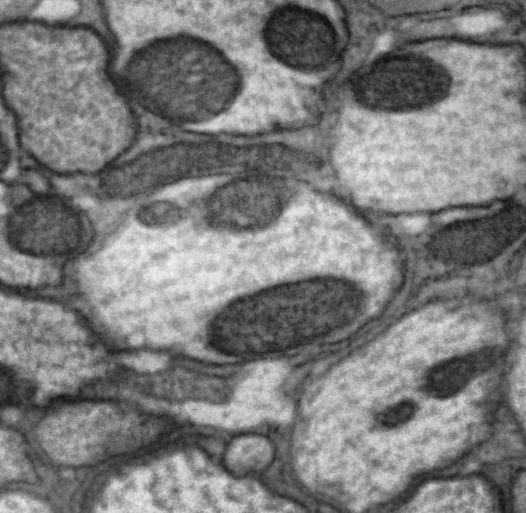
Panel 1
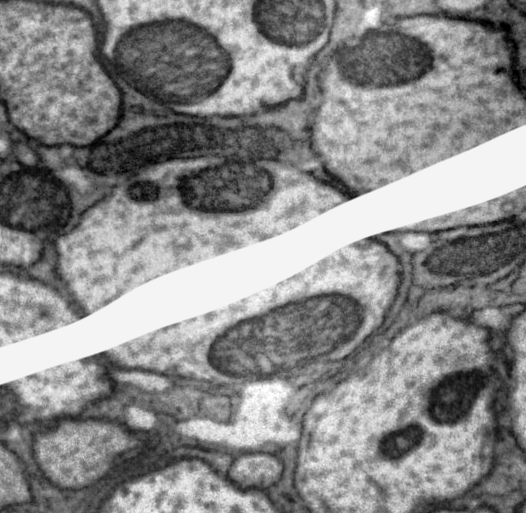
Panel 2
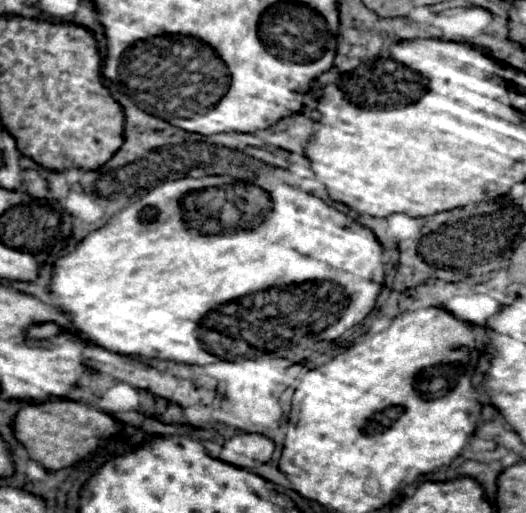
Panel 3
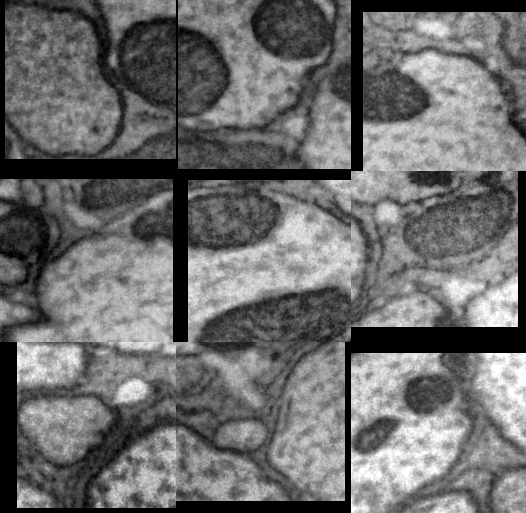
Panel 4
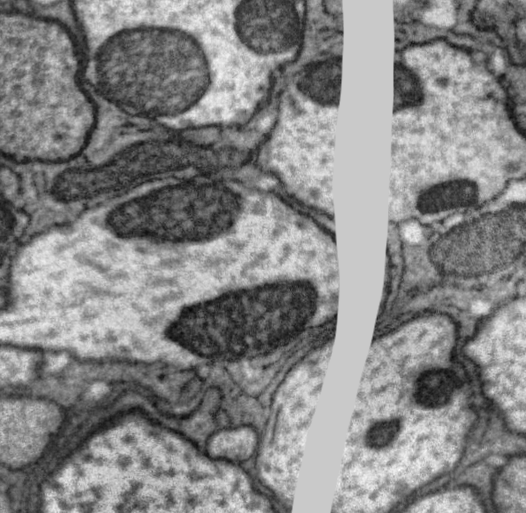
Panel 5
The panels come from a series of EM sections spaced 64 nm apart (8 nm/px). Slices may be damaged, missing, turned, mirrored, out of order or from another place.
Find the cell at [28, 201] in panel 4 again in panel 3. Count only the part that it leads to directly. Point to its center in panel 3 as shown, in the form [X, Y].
[35, 185]

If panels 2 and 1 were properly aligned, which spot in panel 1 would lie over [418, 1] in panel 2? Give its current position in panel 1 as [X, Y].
[427, 25]

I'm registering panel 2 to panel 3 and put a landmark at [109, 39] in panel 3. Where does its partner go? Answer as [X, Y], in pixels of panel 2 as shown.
[102, 20]

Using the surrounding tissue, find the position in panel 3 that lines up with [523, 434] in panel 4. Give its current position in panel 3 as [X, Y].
[523, 424]

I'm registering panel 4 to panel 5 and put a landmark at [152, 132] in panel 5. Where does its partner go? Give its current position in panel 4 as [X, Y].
[171, 122]

